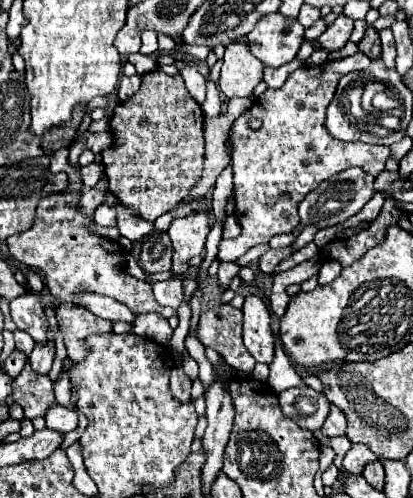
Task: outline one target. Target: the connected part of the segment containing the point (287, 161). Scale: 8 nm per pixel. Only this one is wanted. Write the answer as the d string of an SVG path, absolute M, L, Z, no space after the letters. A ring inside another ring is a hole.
M355 53L351 57L325 61L323 65L303 65L295 69L281 89L267 89L259 95L249 111L245 111L231 127L229 141L231 141L231 163L233 163L233 181L235 181L235 217L241 225L241 235L231 241L219 243L219 259L221 261L235 261L239 255L247 253L251 247L269 243L269 239L277 233L291 233L299 223L297 205L305 199L309 191L313 191L319 181L329 179L333 173L339 173L347 167L363 167L367 173L377 175L385 169L385 161L389 159L387 145L367 145L363 142L344 142L333 139L325 129L325 107L331 103L335 87L343 75L355 69L367 69L371 59L363 53ZM259 119L261 129L251 129L249 121Z

